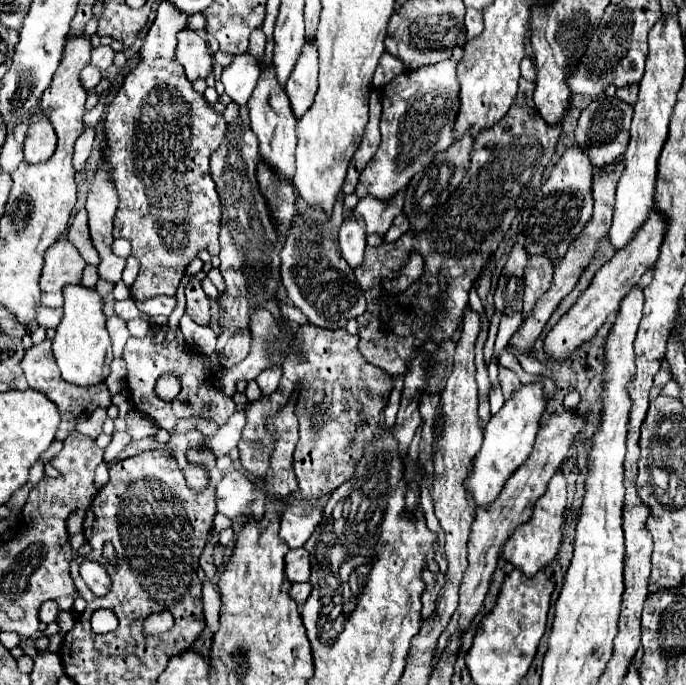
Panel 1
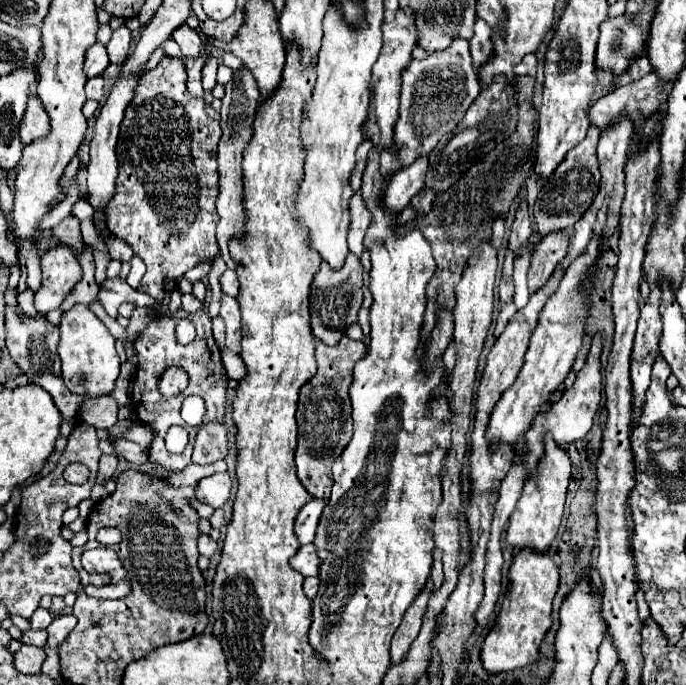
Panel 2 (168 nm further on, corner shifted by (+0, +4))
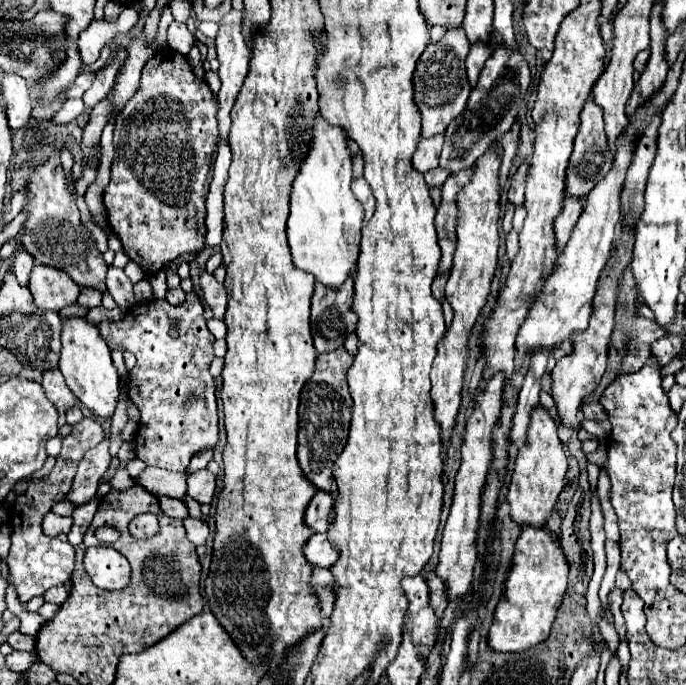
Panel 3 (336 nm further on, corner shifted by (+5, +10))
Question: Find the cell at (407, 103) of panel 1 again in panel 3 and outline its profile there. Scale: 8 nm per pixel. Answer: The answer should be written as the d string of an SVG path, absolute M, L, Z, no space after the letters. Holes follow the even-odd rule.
M458 27L450 29L438 43L430 43L418 59L418 67L414 73L414 99L422 113L422 137L444 133L446 127L466 109L466 101L472 89L464 69L464 59L468 51L470 41L466 39L464 29Z

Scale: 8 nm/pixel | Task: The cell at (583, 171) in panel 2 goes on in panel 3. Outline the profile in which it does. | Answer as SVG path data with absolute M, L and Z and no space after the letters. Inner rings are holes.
M588 99L580 113L580 119L582 119L582 125L580 125L580 131L574 141L574 153L570 157L570 165L568 165L568 173L566 173L566 195L568 197L586 197L590 193L590 189L600 179L604 179L604 175L610 171L612 161L614 161L614 149L610 149L608 137L604 133L602 109L592 99Z

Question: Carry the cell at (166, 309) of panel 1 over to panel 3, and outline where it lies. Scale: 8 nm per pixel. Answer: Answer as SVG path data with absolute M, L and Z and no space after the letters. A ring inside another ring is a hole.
M58 155L48 157L44 163L34 167L32 179L24 185L26 189L26 219L20 227L22 245L34 257L38 265L48 265L70 273L78 285L92 285L98 291L106 291L106 269L102 253L96 249L90 229L80 221L80 211L68 193L66 175Z

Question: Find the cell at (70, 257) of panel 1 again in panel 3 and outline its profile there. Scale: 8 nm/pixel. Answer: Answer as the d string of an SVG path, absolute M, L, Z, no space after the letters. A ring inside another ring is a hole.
M36 265L32 269L28 287L34 295L36 305L40 309L52 311L60 311L66 305L74 305L80 295L80 287L66 273L44 265Z

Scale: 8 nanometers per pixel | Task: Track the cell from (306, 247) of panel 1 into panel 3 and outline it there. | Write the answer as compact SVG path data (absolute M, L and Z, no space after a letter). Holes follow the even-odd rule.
M348 277L342 289L336 291L324 289L320 283L316 283L310 321L314 347L318 353L330 353L334 349L340 349L346 337L354 331L356 317L352 311L352 285L352 277Z

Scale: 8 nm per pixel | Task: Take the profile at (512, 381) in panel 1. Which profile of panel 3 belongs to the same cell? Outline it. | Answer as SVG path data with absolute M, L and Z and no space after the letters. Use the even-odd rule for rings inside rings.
M512 229L506 235L506 259L512 261L516 257L516 251L518 251L518 233Z

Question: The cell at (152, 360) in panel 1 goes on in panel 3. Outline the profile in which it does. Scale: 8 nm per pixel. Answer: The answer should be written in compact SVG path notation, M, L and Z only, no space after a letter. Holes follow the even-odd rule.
M194 291L186 293L186 301L178 307L164 299L136 303L120 321L98 323L98 331L110 349L130 351L138 359L130 371L130 385L134 389L128 391L142 415L134 437L136 457L146 465L184 471L194 453L214 449L218 443L216 381L208 371L214 359L214 335L206 327L198 295ZM172 325L176 325L178 337L170 337Z

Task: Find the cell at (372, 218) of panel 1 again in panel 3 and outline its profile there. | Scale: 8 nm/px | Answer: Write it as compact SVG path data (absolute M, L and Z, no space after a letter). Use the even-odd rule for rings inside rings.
M444 135L438 137L430 137L430 139L420 139L418 149L414 153L414 169L416 171L430 171L434 167L438 167L438 157L444 145Z

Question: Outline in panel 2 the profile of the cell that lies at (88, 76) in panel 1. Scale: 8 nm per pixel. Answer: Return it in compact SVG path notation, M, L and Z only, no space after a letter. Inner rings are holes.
M93 43L89 47L89 51L87 51L87 57L85 57L85 73L87 73L87 77L97 77L107 67L109 67L109 57L107 57L105 47L101 43Z

